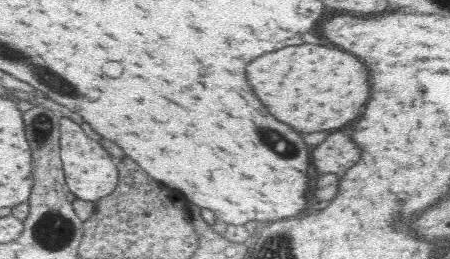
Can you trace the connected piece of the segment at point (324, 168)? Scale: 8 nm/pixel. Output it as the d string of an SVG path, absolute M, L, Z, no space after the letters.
M336 132L330 138L326 138L312 152L312 164L322 174L346 172L350 166L358 162L358 158L360 158L360 148L350 140L350 136L342 132Z

